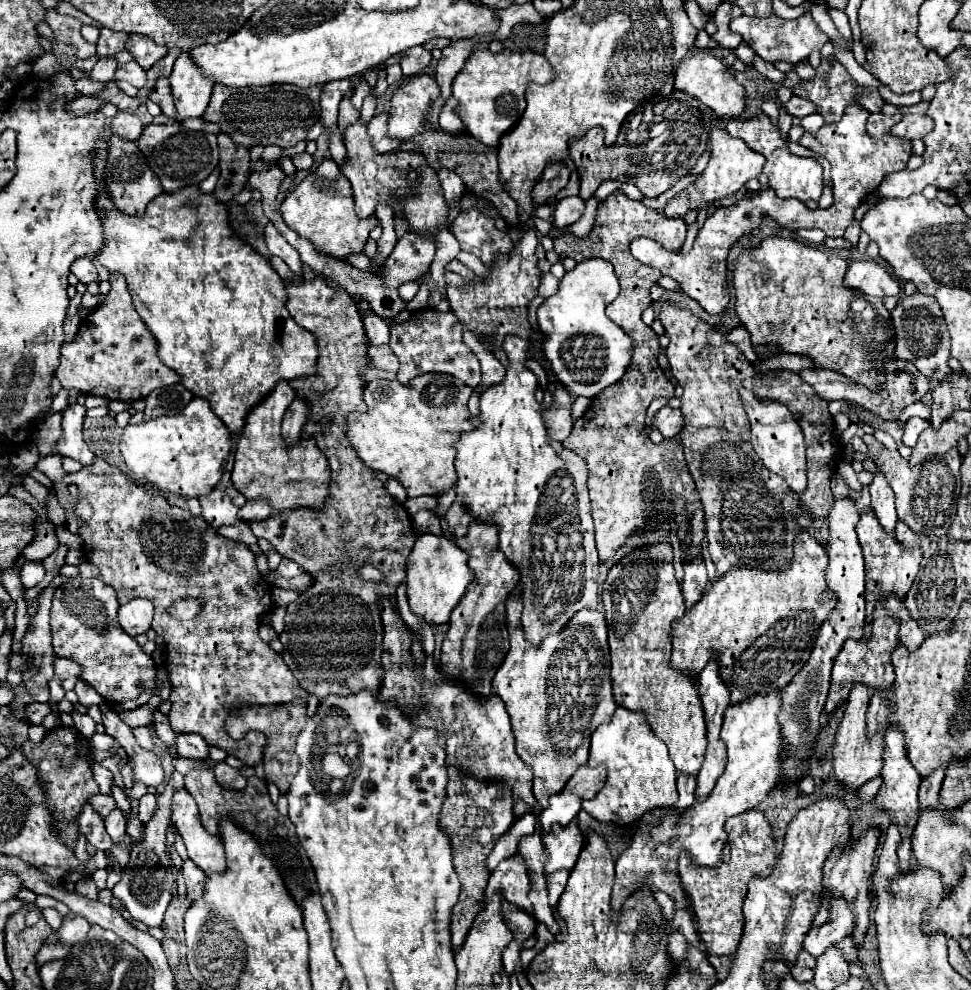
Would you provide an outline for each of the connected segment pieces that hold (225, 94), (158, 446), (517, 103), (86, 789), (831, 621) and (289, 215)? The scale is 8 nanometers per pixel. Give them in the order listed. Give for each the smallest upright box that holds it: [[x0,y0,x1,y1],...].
[[202,85,322,149],[120,397,230,497],[452,49,554,147],[22,725,98,847],[778,497,866,785],[280,159,378,259]]

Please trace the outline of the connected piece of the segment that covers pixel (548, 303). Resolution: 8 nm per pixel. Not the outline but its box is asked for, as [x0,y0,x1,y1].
[538,259,632,397]

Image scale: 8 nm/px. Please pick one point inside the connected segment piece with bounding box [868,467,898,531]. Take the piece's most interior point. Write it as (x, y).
(882, 497)

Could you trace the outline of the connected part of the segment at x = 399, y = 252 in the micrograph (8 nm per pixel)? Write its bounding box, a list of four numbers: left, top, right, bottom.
[384,233,436,287]

